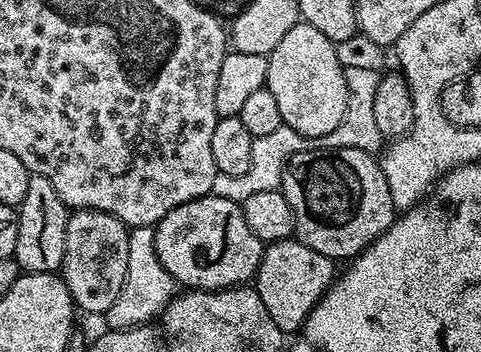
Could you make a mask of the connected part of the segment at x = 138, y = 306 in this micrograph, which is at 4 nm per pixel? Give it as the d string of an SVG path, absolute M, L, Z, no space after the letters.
M144 227L130 228L128 237L128 273L120 297L112 304L104 316L105 326L115 331L129 327L140 327L157 320L164 308L176 294L176 284L156 257L153 242L148 241L148 231Z

